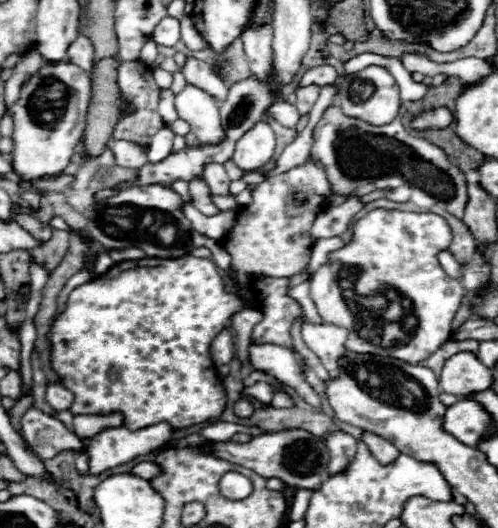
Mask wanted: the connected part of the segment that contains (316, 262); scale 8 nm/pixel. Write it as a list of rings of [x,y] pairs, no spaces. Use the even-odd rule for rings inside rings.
[[[328,237],[328,239],[316,241],[316,245],[312,247],[312,259],[310,259],[310,263],[306,265],[304,271],[300,271],[298,275],[294,275],[290,279],[290,289],[296,287],[296,285],[300,285],[300,283],[304,283],[304,281],[310,281],[312,275],[328,261],[328,253],[340,249],[342,245],[344,245],[344,241],[340,237]]]

